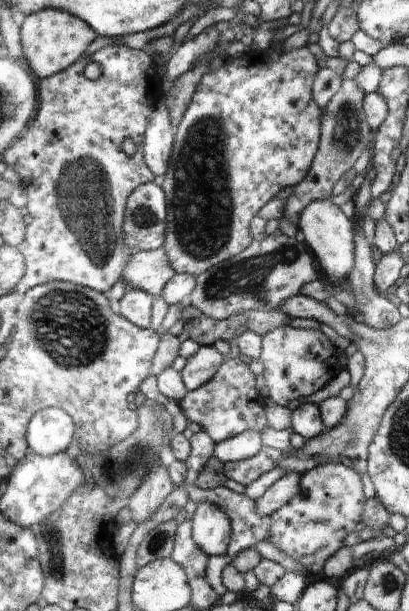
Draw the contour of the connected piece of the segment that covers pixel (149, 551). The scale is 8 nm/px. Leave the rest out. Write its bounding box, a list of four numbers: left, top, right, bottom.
[136,520,178,569]

